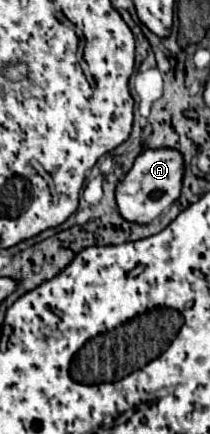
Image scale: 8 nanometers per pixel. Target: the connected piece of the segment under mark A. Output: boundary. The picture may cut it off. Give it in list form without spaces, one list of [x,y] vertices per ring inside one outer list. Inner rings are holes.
[[[148,149],[144,151],[134,167],[120,179],[116,187],[116,203],[122,219],[128,223],[148,225],[154,217],[158,217],[164,209],[168,209],[178,197],[182,187],[182,155],[174,149]]]

